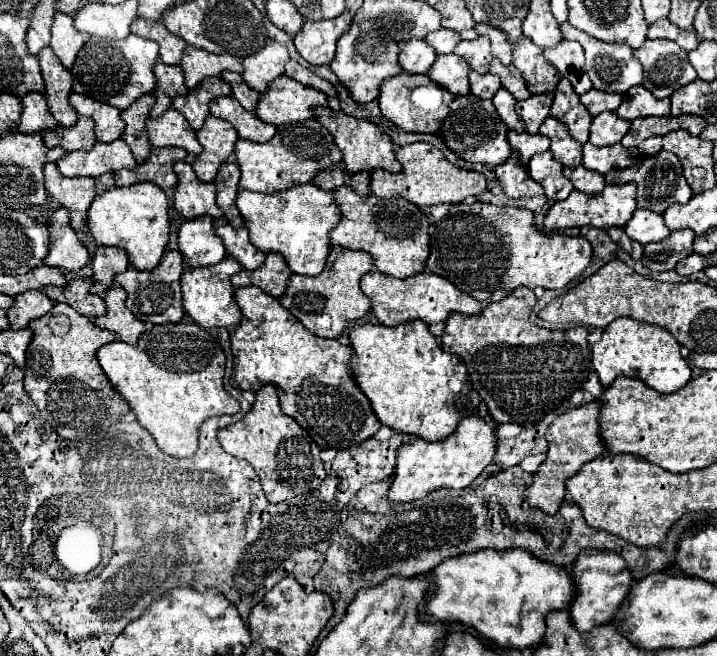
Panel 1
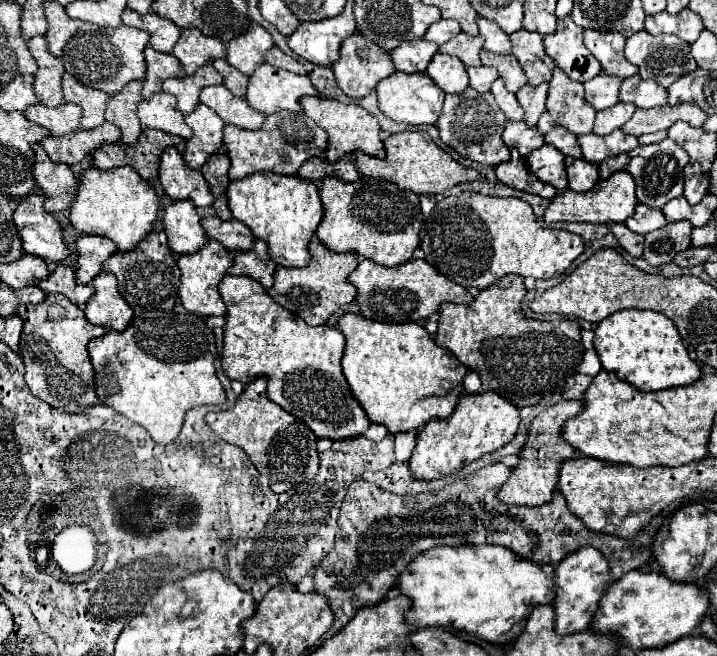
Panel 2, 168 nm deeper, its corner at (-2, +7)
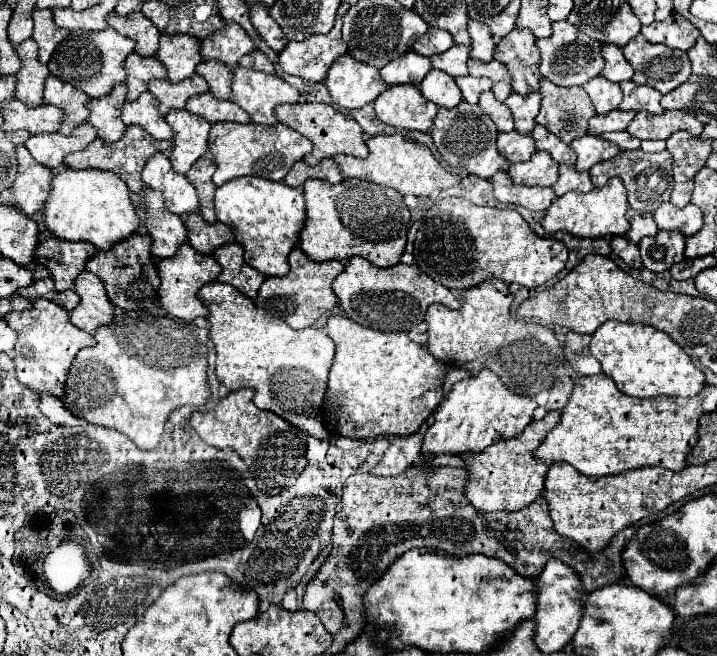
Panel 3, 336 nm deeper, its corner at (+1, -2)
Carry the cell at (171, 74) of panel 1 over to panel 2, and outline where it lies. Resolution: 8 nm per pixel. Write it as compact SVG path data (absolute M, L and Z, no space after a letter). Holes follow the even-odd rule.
M154 48L144 50L146 56L146 78L144 78L144 88L142 88L142 98L154 96L156 92L162 92L162 84L168 78L184 78L186 72L182 64L172 56L172 54L160 54Z

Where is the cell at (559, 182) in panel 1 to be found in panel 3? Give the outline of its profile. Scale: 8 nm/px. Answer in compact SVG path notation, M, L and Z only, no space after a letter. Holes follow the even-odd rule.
M535 151L529 161L509 167L509 177L517 185L551 187L557 181L557 163L545 151Z

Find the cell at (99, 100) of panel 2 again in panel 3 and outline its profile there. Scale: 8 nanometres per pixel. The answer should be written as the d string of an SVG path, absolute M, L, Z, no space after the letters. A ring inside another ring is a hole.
M49 75L45 81L43 101L47 105L55 105L55 107L63 109L65 121L61 121L61 129L59 129L59 133L63 133L63 135L69 135L77 125L85 123L85 117L89 115L89 111L87 111L89 97L85 93L81 93L79 89L75 89L73 85L61 81L55 75Z

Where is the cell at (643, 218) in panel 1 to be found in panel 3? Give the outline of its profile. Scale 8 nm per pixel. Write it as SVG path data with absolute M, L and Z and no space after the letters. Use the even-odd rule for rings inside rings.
M627 209L627 219L631 223L631 229L627 231L625 239L631 241L631 243L639 243L645 235L651 235L657 233L657 225L653 221L653 215L651 213L645 213L645 211L635 211L635 209Z

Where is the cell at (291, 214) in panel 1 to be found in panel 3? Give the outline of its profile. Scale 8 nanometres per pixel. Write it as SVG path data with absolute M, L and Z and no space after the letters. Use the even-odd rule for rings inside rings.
M235 177L215 191L215 217L231 227L235 241L243 247L243 259L263 275L287 275L287 255L297 247L305 221L305 201L299 187L287 187L263 177Z

